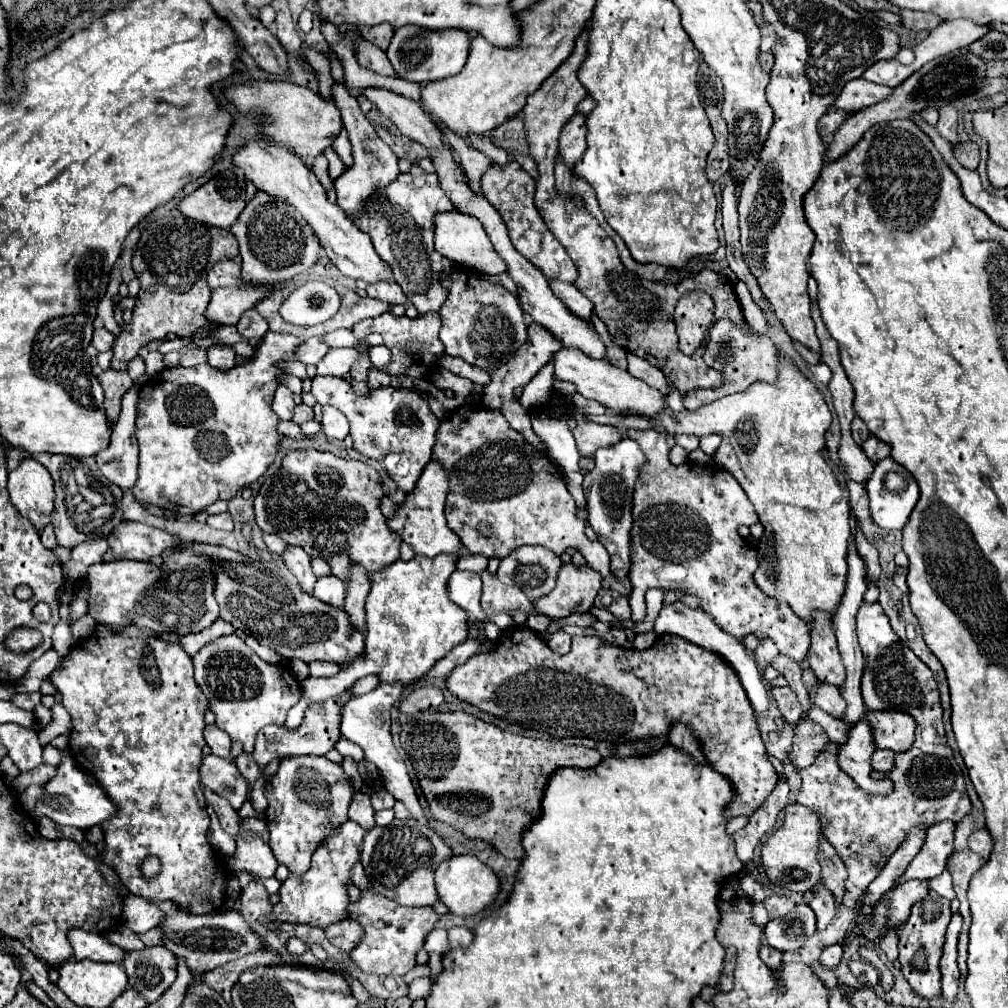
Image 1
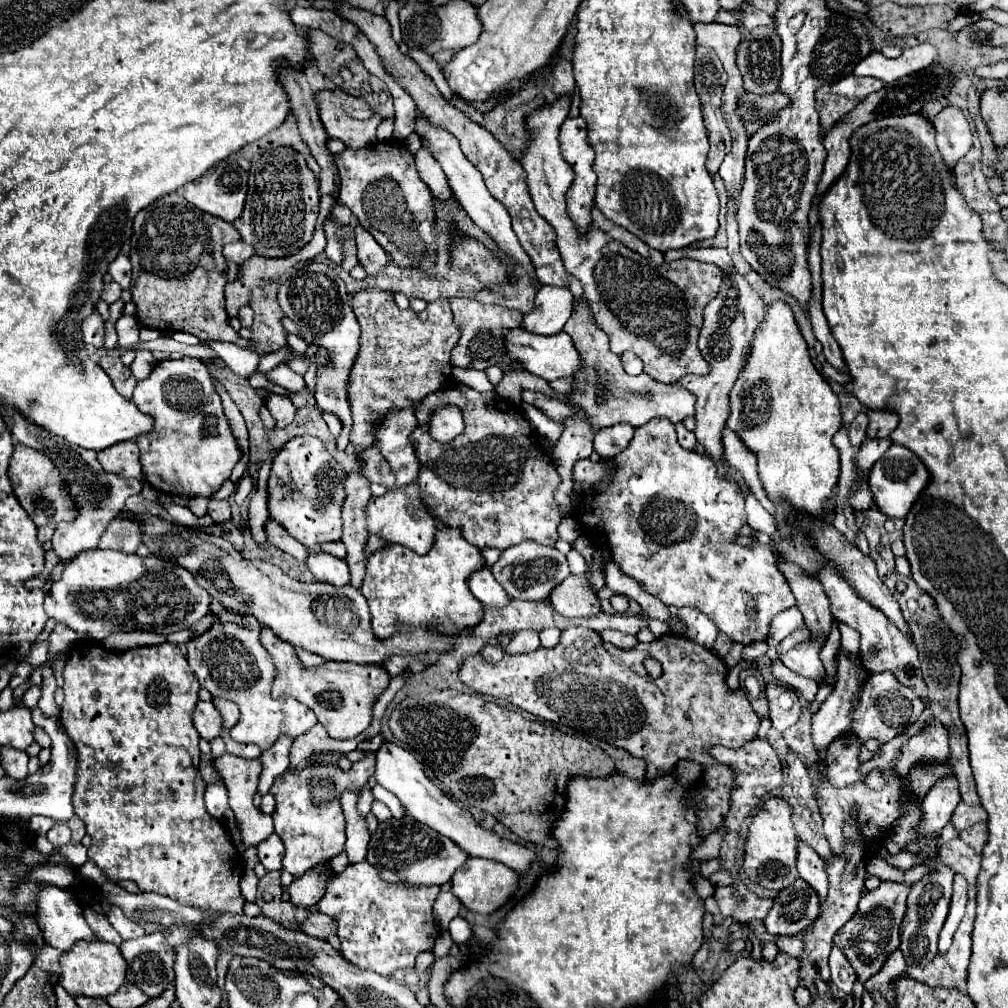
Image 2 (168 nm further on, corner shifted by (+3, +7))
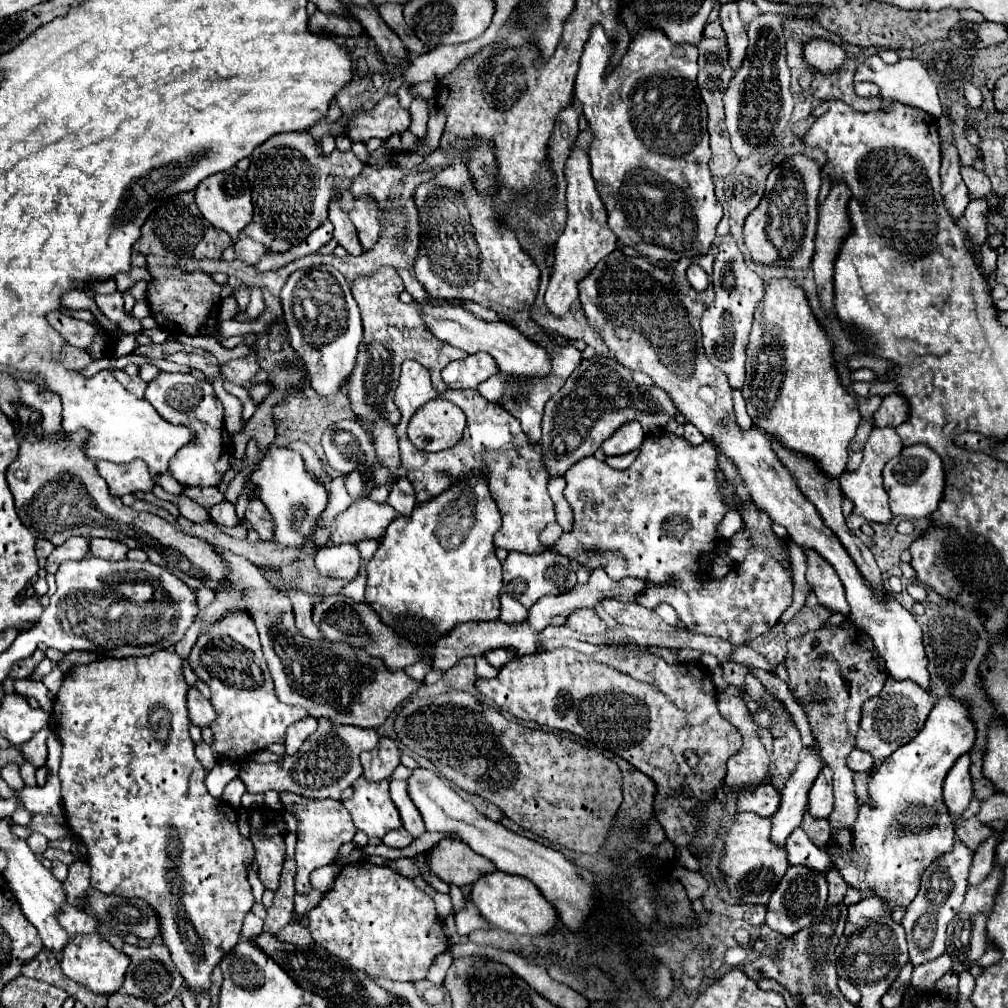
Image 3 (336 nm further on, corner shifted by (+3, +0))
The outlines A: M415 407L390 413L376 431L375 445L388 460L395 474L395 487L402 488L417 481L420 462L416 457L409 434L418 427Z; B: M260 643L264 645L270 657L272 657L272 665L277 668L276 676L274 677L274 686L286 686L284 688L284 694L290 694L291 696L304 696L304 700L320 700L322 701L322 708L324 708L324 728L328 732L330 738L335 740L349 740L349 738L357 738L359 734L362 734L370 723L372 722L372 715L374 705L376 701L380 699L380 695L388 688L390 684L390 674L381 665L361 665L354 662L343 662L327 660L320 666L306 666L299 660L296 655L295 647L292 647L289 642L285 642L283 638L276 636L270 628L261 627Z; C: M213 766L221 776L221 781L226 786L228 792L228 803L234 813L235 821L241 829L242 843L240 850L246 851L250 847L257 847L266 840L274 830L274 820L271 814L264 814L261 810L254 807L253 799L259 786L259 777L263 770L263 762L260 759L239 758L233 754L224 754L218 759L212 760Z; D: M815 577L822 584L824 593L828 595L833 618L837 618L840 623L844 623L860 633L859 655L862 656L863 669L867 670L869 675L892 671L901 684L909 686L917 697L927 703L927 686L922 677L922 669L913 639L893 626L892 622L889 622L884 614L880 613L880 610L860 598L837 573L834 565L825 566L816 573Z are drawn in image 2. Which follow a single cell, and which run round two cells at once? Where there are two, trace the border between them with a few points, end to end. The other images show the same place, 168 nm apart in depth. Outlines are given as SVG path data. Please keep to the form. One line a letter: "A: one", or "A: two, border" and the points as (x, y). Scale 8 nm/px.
A: one
B: one
C: one
D: one

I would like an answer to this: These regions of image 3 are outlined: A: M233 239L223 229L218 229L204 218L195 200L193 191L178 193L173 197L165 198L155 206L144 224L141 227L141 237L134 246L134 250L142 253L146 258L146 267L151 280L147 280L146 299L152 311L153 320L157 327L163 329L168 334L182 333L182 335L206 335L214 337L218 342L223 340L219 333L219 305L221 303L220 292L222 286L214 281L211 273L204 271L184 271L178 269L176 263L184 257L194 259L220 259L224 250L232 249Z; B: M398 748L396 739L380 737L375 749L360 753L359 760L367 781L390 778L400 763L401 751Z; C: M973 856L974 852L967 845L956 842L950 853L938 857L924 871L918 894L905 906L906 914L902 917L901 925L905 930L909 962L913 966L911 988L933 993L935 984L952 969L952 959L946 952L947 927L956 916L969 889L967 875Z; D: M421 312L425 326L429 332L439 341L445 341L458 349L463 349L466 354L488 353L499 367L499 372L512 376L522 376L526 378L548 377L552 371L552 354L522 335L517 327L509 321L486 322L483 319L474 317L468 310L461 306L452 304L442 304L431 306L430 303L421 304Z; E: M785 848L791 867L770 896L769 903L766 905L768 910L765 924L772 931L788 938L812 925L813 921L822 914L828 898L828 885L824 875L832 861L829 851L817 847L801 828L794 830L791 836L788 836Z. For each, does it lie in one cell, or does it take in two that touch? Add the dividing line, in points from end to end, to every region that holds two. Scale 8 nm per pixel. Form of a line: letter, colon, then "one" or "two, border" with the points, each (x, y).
A: one
B: one
C: two, border (945, 952), (931, 960), (913, 966)
D: one
E: two, border (791, 866), (793, 864), (803, 865), (823, 875)

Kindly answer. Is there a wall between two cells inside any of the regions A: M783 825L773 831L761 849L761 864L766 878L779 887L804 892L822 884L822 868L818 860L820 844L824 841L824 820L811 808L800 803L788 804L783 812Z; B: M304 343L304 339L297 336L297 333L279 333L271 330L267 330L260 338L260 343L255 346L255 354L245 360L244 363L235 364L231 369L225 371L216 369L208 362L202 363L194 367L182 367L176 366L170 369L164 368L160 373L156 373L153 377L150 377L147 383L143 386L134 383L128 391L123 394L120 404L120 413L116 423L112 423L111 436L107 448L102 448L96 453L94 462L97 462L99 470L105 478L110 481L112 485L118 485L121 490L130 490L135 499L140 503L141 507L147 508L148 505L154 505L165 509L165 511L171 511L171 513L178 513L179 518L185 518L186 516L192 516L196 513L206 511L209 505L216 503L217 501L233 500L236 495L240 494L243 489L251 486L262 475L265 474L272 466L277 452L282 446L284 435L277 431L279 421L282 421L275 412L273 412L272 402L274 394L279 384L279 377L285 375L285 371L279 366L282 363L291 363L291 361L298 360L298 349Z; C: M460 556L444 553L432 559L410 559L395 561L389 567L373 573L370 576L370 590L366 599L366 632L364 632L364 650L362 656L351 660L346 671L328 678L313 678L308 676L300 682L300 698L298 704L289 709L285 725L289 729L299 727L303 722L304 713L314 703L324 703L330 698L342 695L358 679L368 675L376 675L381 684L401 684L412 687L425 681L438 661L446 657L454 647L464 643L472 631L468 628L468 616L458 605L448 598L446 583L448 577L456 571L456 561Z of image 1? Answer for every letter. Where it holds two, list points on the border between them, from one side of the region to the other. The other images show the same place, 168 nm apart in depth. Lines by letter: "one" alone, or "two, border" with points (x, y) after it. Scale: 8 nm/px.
A: one
B: two, border (142, 386), (138, 393), (134, 430), (138, 446), (137, 477), (131, 489)
C: one

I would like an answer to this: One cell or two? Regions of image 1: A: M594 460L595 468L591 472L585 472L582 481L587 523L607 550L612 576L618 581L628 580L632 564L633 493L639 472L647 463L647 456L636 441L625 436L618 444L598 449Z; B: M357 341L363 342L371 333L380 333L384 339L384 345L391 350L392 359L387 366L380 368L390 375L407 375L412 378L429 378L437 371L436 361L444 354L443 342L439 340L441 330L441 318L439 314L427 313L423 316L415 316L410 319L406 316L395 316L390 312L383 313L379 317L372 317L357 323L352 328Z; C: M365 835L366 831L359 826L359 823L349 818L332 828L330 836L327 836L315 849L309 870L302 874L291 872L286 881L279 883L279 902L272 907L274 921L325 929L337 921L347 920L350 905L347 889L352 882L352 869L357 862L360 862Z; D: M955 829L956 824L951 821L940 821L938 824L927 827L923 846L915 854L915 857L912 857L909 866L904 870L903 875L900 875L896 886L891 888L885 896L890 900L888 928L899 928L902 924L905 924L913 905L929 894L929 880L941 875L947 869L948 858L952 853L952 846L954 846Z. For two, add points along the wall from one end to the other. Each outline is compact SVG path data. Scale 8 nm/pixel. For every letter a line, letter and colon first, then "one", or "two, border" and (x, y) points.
A: one
B: one
C: one
D: two, border (928, 880), (926, 878), (913, 878), (896, 885)

